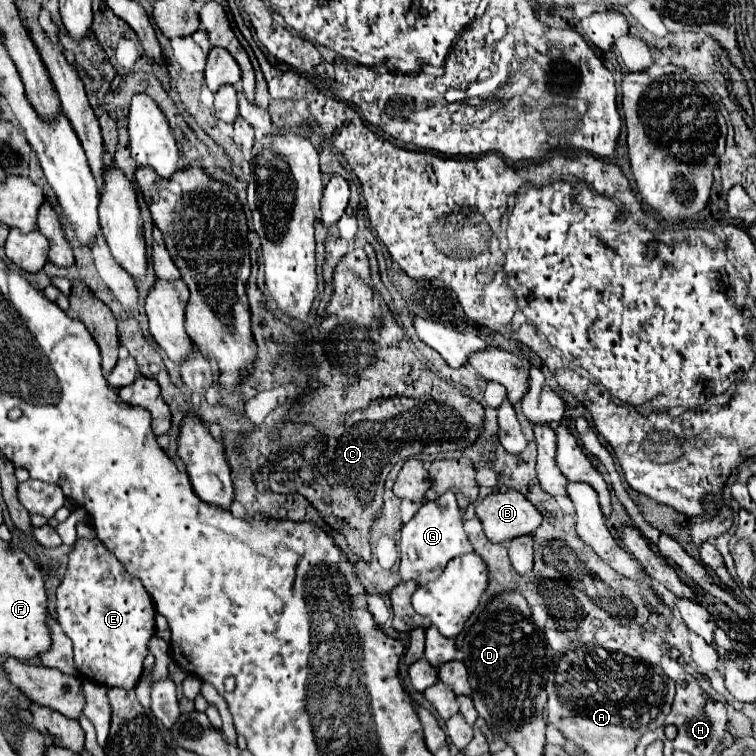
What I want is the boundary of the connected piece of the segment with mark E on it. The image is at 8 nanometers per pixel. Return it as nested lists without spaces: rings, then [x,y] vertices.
[[[77,537],[73,551],[69,553],[67,573],[57,589],[57,621],[75,647],[75,665],[83,679],[95,681],[107,687],[133,689],[143,673],[143,659],[149,655],[149,641],[155,635],[155,607],[151,595],[145,591],[139,579],[133,579],[121,563],[109,553],[99,539]]]

